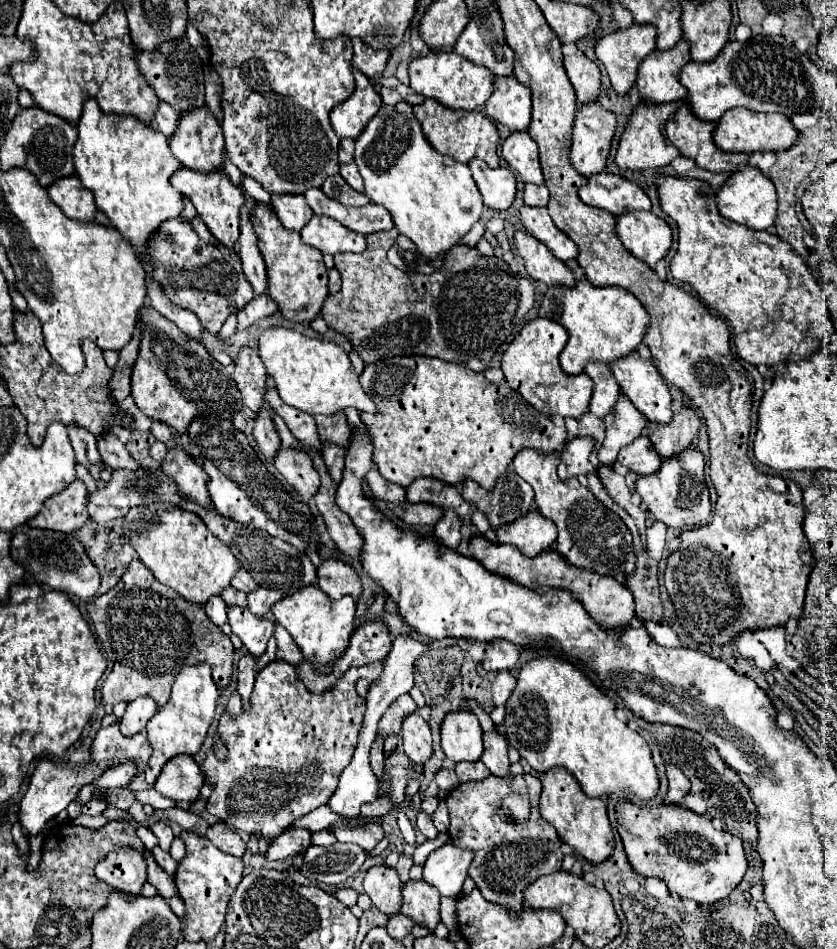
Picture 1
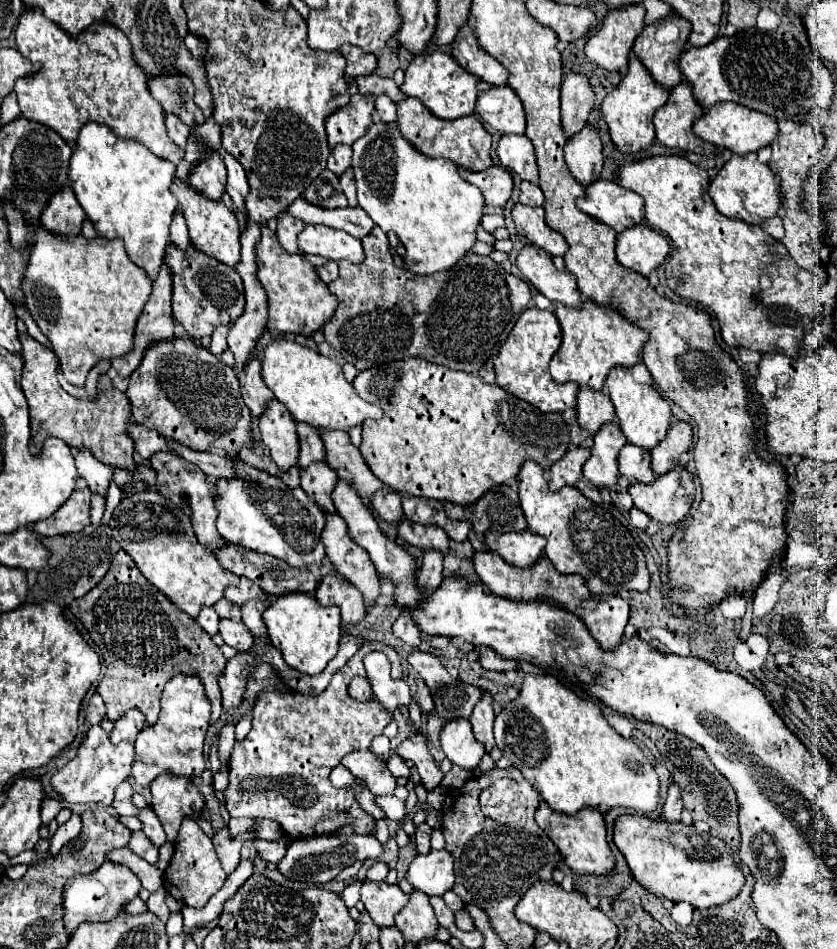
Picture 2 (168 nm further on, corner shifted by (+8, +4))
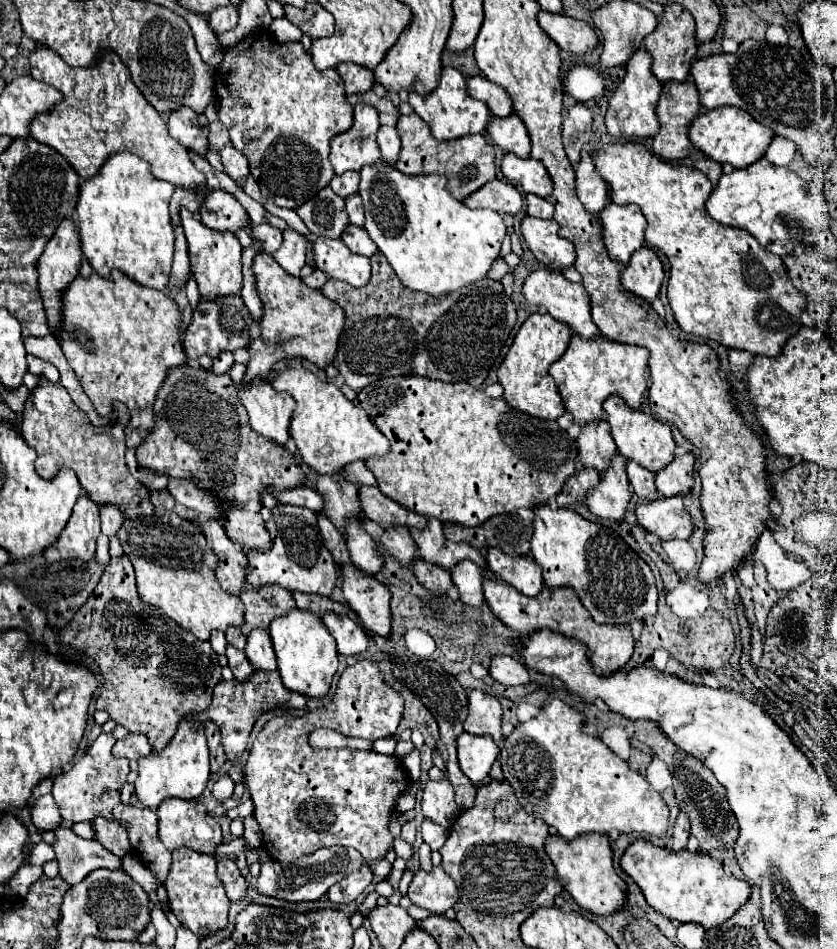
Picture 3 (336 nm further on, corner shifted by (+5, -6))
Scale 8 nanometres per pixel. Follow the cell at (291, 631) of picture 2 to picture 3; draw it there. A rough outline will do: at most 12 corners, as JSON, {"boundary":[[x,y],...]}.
{"boundary":[[289,610],[269,634],[289,690],[329,692],[337,646],[317,614]]}

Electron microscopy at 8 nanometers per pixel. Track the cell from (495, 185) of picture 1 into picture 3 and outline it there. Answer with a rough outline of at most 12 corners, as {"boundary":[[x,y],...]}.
{"boundary":[[505,180],[487,182],[463,202],[515,216],[519,190]]}

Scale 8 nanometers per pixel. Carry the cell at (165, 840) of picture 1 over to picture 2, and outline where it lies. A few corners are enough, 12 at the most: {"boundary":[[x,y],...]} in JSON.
{"boundary":[[152,808],[138,812],[142,830],[156,846],[166,842],[158,816]]}

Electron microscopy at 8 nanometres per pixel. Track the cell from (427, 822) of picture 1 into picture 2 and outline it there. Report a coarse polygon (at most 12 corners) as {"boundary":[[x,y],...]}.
{"boundary":[[420,824],[416,846],[420,854],[430,852],[430,828]]}

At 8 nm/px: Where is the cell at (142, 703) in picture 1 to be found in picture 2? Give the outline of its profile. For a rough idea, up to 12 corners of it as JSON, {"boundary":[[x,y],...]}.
{"boundary":[[128,710],[110,732],[112,744],[134,742],[146,726],[144,714]]}

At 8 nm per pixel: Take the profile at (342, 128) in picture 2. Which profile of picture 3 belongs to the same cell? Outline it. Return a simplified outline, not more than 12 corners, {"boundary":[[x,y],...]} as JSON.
{"boundary":[[357,104],[353,126],[331,140],[335,174],[381,158],[377,110]]}

